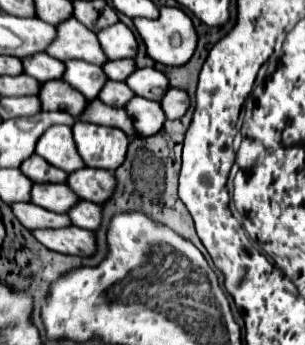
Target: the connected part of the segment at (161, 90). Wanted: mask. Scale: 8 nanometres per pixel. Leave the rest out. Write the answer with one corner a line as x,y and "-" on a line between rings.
136,68
128,76
126,84
134,90
136,96
142,96
148,100
160,100
170,88
168,78
156,68

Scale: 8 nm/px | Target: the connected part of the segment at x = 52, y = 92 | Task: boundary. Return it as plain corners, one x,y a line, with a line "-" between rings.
48,80
42,84
42,90
38,92
42,110
66,110
74,118
84,110
86,98
78,94
72,86
68,86
64,80

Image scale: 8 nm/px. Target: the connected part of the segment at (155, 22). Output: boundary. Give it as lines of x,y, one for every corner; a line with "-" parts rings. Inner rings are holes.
162,6
158,18
140,18
138,16
138,18
134,18
134,26
136,26
140,38
146,44
148,56
152,60
164,64
164,66
180,66
180,64
186,64
190,60
190,56
194,54
194,48
196,48
196,30
192,26
192,20
180,8
-
174,32
178,32
182,36
182,44
180,46
172,46
170,44
170,36

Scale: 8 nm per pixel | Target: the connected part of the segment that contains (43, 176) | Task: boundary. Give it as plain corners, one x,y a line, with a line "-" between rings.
32,154
30,158
26,158
26,162
22,162
20,170
32,180
32,182
64,182
66,180
66,172
62,172
60,168
54,168
52,164
48,164
44,158
40,158
38,154

